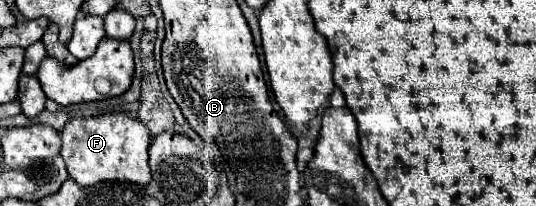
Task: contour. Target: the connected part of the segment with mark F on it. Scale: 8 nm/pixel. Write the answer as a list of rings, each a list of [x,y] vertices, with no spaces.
[[[107,113],[97,117],[73,117],[61,131],[61,157],[71,179],[81,185],[95,185],[99,181],[129,181],[147,185],[149,173],[149,143],[151,135],[139,119],[127,113]]]

